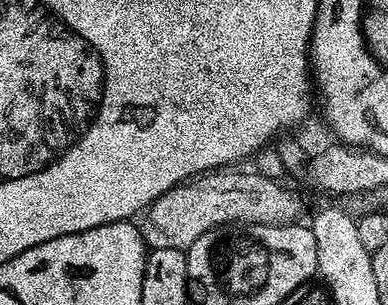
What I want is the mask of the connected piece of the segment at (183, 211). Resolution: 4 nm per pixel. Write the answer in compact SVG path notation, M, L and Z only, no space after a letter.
M211 171L195 175L182 182L181 185L164 191L141 214L140 228L142 240L150 249L181 249L192 247L200 235L213 229L230 227L253 227L255 225L293 225L302 213L302 201L290 189L285 189L282 183L271 178L262 177L257 171L250 173L230 173L234 171Z

